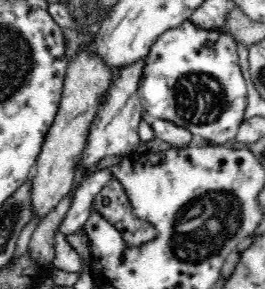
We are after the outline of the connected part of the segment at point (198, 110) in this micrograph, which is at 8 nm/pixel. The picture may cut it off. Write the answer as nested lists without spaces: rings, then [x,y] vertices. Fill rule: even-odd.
[[[191,20],[159,35],[144,61],[138,89],[144,115],[171,121],[215,146],[226,142],[237,145],[235,137],[243,122],[248,93],[236,44],[230,34],[208,31]]]

